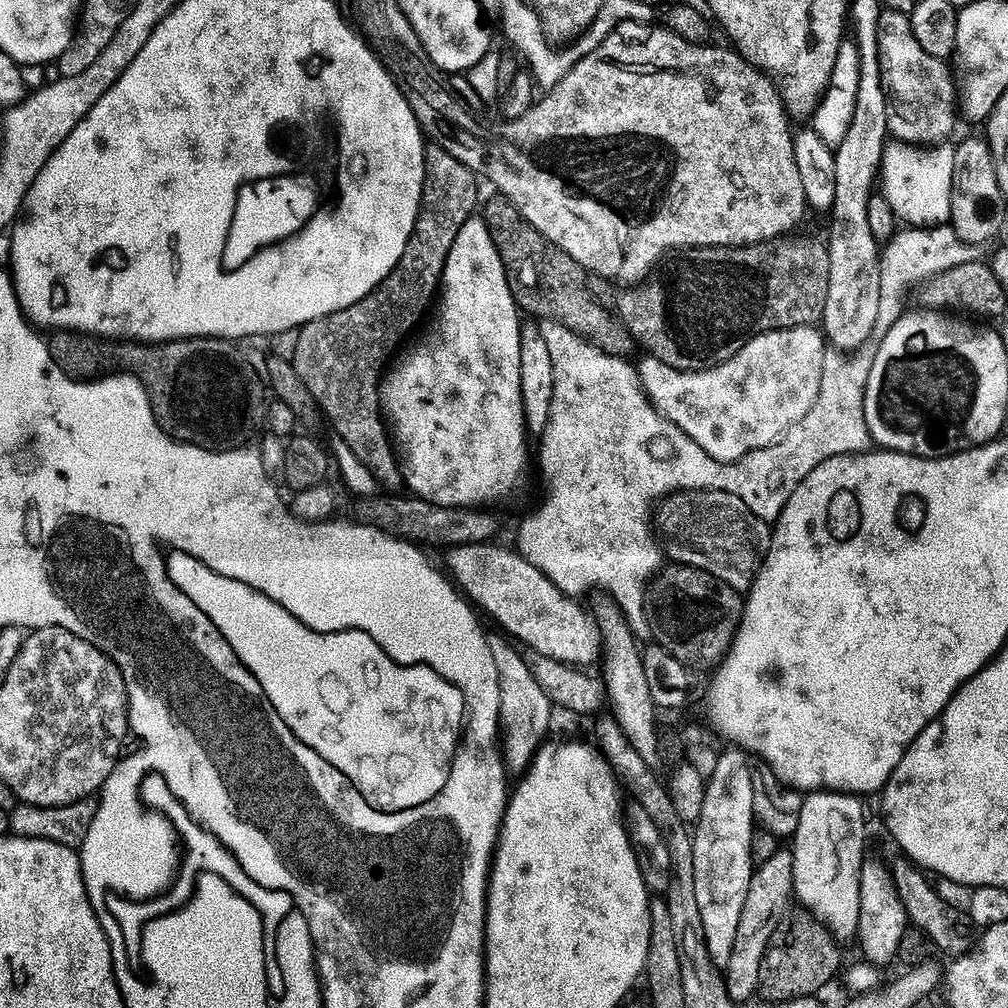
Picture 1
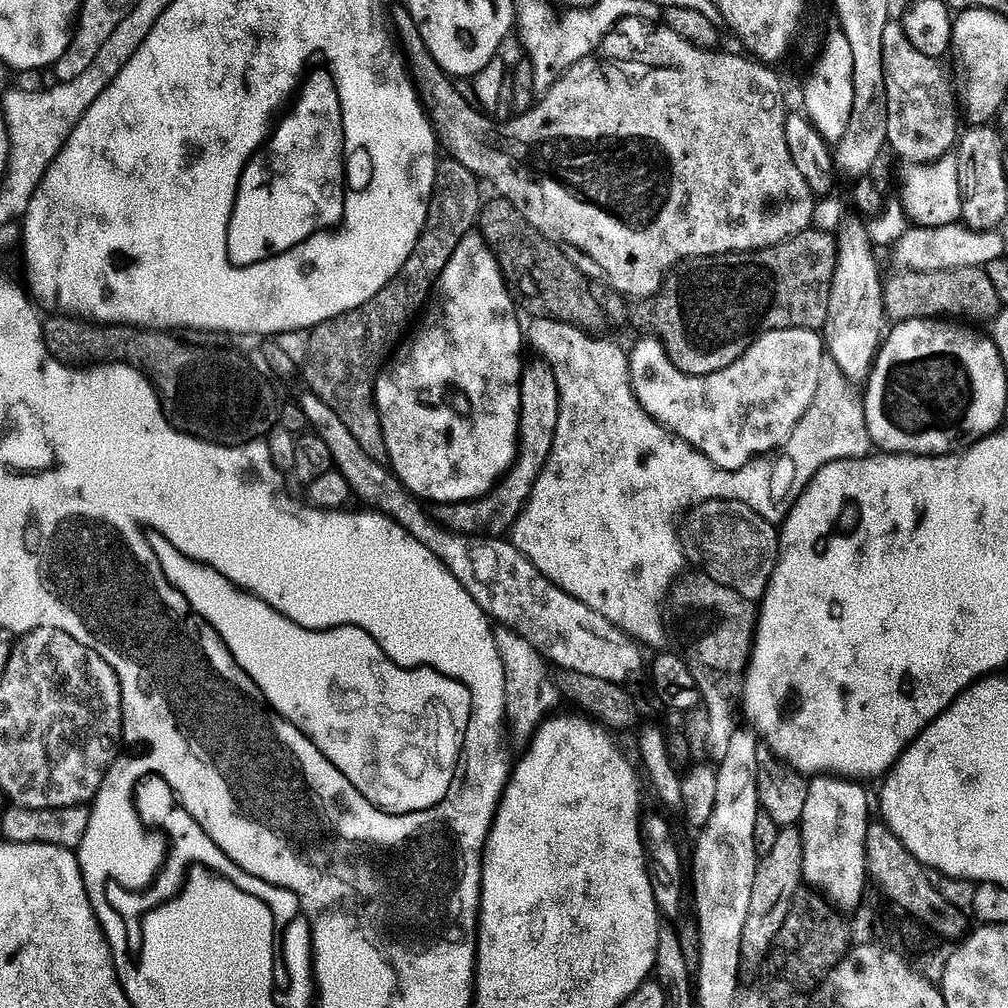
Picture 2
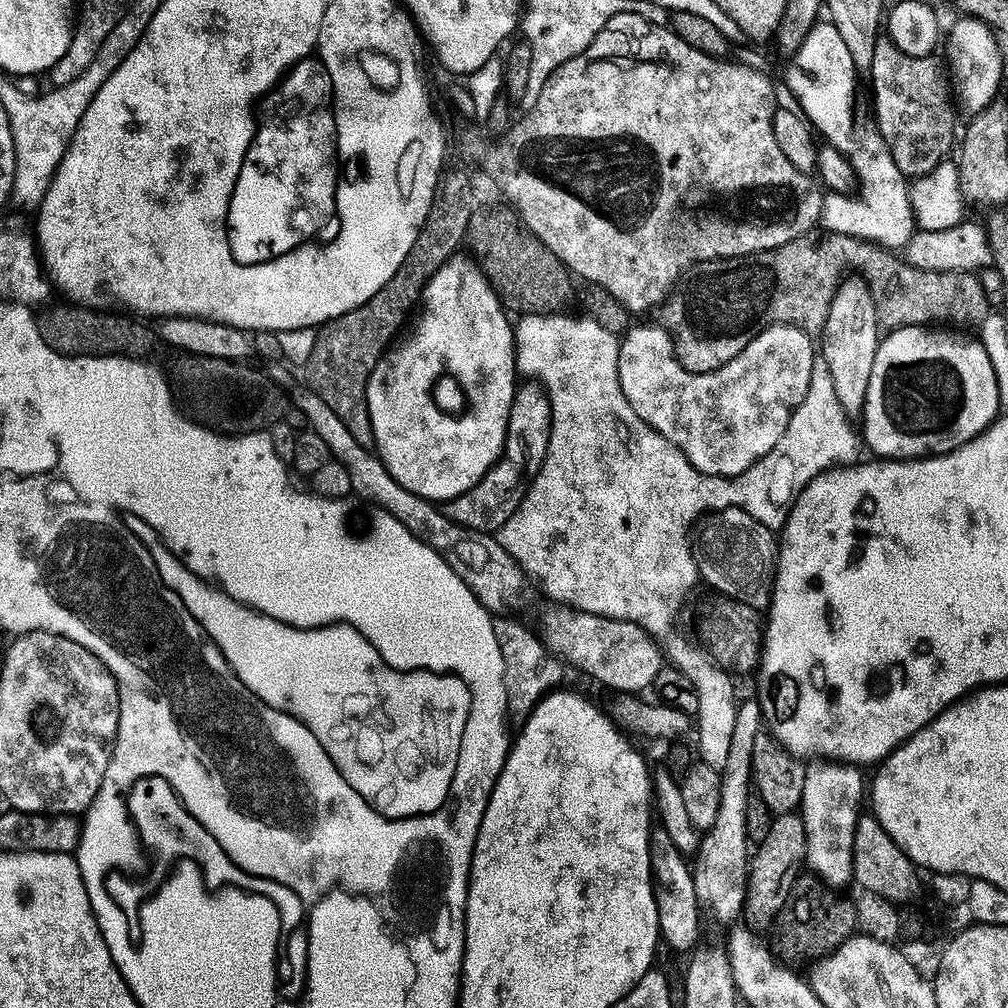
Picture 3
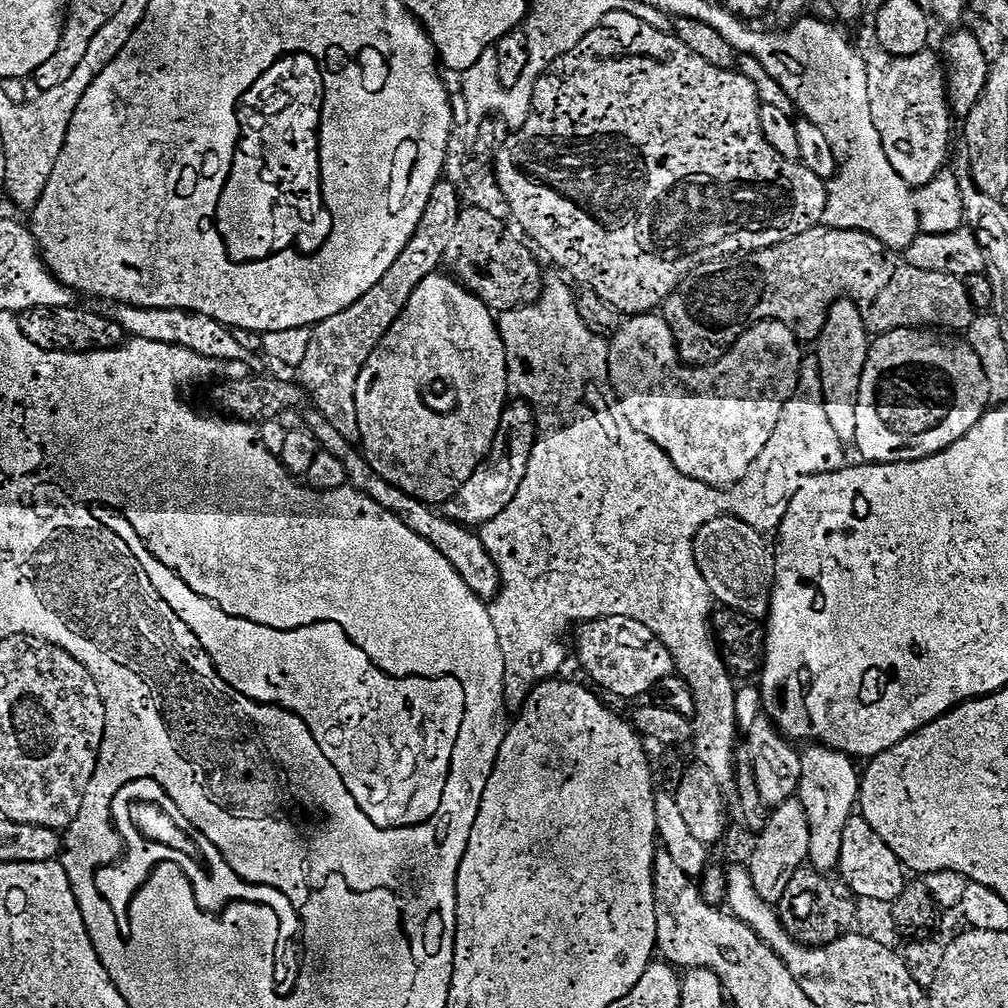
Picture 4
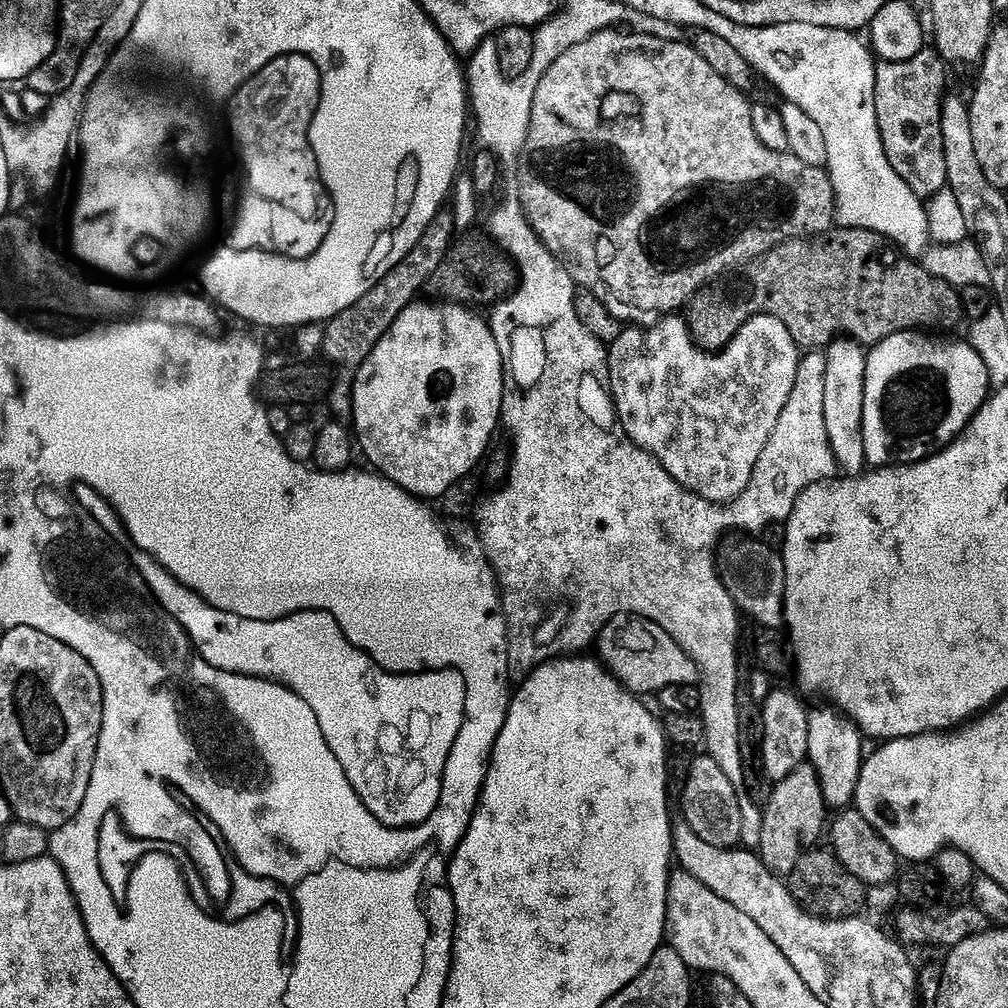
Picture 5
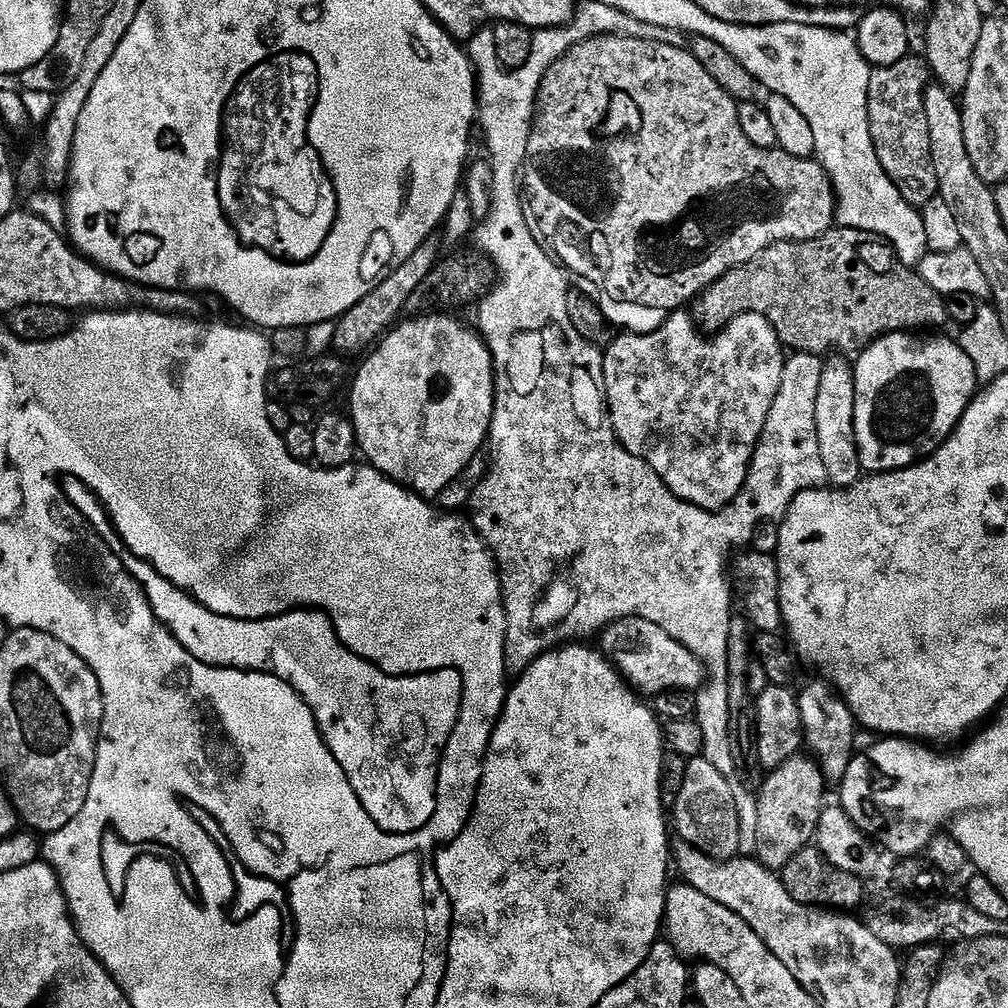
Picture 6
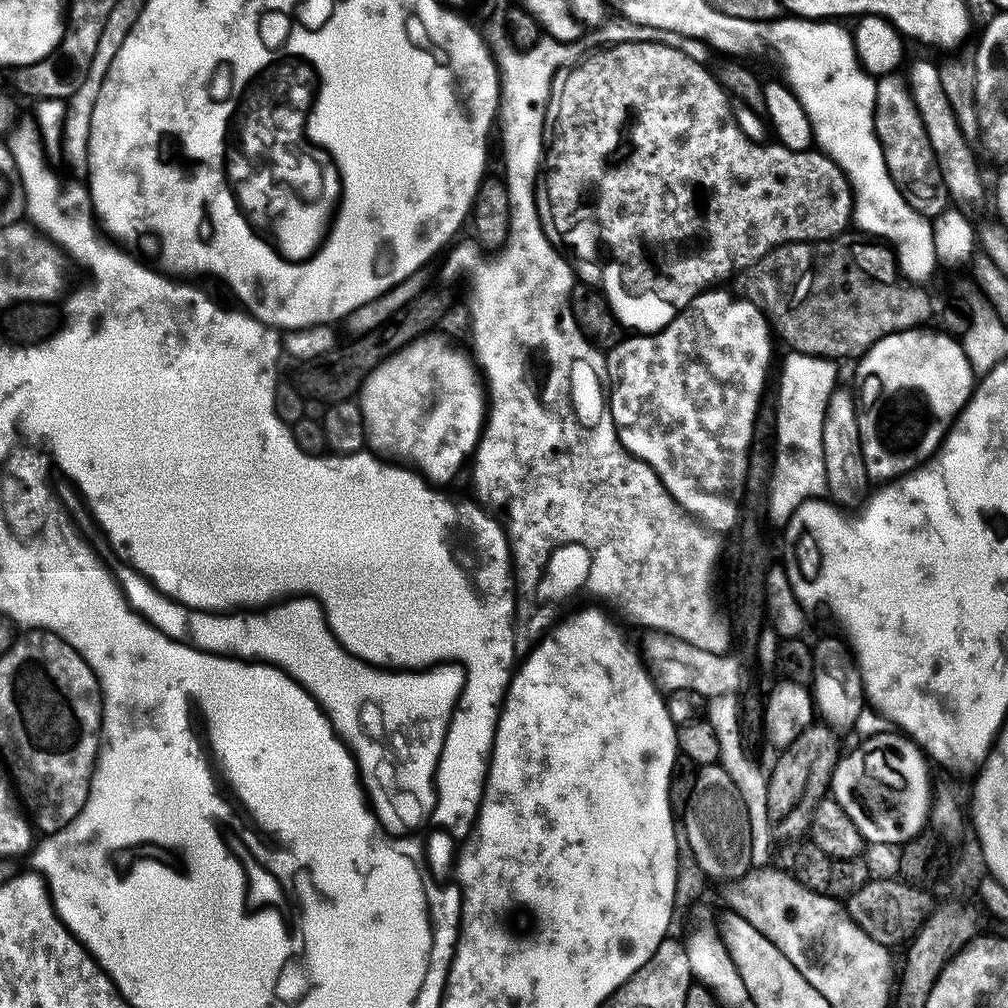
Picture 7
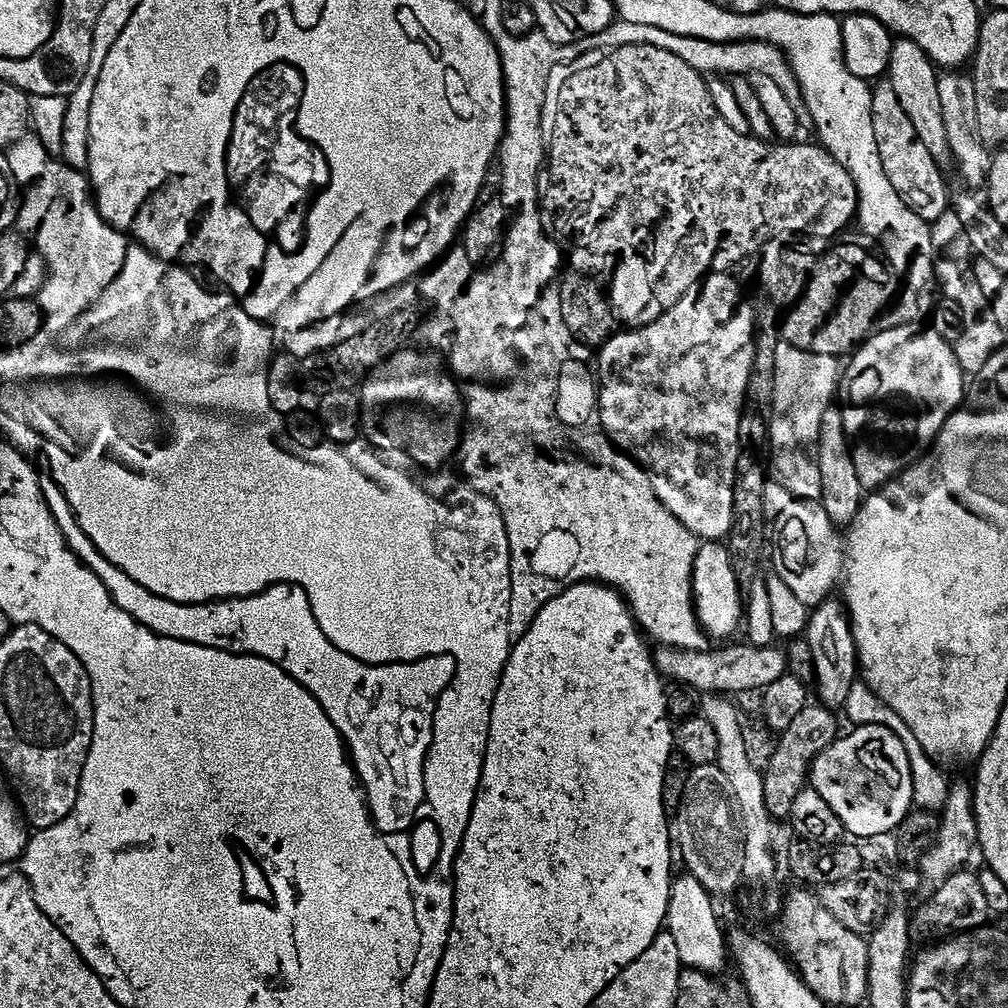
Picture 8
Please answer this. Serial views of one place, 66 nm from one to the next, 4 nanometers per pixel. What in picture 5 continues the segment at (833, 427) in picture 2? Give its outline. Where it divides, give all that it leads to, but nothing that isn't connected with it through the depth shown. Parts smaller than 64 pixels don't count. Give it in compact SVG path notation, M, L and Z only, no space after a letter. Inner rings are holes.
M820 350L803 353L794 390L778 418L778 424L774 426L774 434L770 434L770 442L766 442L765 446L768 452L772 452L772 448L780 448L780 452L788 452L788 456L792 456L792 460L788 460L788 468L796 468L796 488L801 491L811 484L821 484L824 480L833 479L838 472L823 414L823 379L826 375L824 355Z

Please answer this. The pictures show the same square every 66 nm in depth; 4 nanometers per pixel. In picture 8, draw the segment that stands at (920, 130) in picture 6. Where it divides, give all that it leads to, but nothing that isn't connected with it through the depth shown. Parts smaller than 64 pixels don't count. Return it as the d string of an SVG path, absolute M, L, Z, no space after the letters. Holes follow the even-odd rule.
M888 112L877 123L876 135L880 137L880 157L886 166L886 174L898 190L898 194L922 218L925 222L940 220L944 215L950 212L949 183L944 182L944 176L940 173L940 168L936 165L933 149L928 148L913 126L912 119L903 114L895 116L894 113Z

